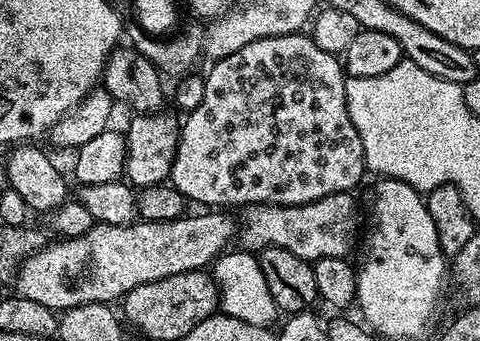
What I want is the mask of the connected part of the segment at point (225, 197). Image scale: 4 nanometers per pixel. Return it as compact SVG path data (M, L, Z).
M289 32L279 36L260 38L256 42L248 42L248 46L240 46L236 54L228 54L224 58L213 61L209 65L210 73L204 76L204 98L200 106L192 110L181 121L178 133L178 149L176 158L172 162L169 184L180 194L184 194L187 201L194 200L198 206L209 206L214 210L234 210L247 204L307 204L316 202L328 194L337 192L350 192L362 180L362 175L367 175L366 159L364 158L364 146L360 142L360 134L356 134L356 126L352 126L352 118L348 114L348 102L346 101L346 81L348 79L344 64L335 53L328 50L320 50L316 46L313 35L302 32Z

